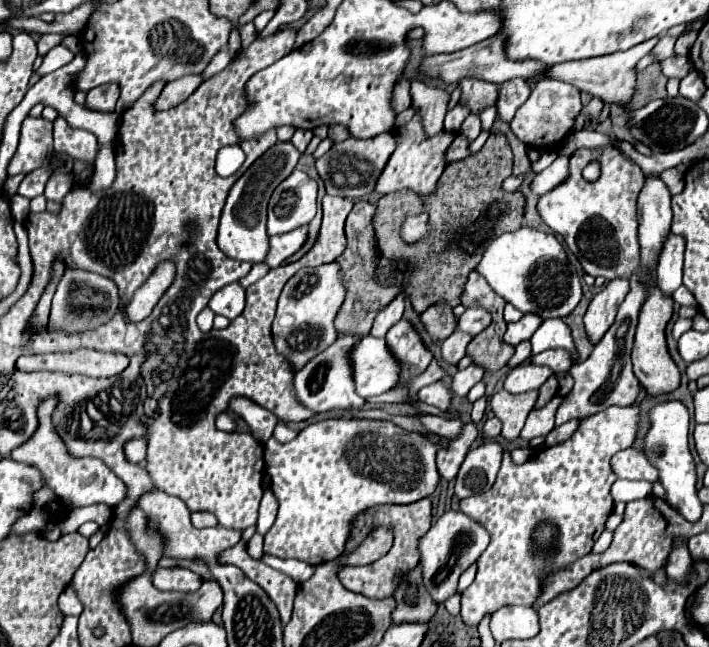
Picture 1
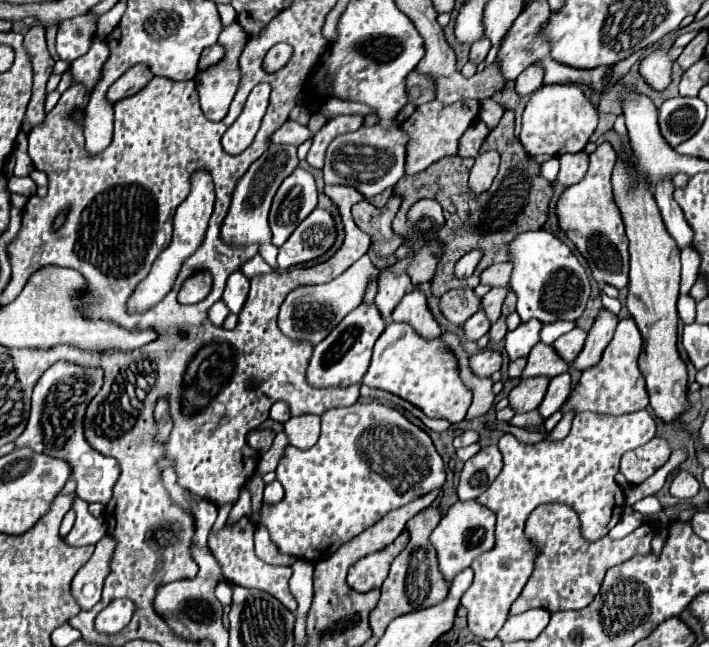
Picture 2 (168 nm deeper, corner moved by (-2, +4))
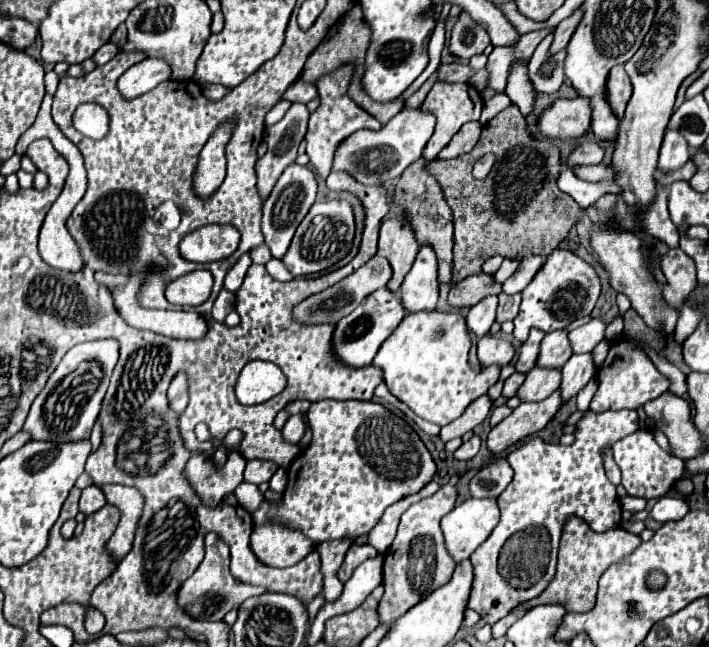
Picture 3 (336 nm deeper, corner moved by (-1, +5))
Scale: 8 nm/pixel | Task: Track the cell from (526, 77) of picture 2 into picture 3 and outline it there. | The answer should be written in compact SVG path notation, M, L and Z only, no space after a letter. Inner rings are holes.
M576 8L576 10L572 12L572 16L568 16L566 20L562 20L562 22L556 26L554 42L552 42L552 46L550 46L550 52L558 52L558 50L562 50L562 48L568 46L568 42L570 42L574 30L578 28L580 20L582 20L582 8Z

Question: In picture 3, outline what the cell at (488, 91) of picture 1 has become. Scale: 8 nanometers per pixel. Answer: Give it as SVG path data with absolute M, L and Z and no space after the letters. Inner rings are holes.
M466 12L458 16L458 22L452 28L452 36L448 42L448 52L456 58L472 58L482 54L484 48L490 44L488 32L480 24L476 24Z

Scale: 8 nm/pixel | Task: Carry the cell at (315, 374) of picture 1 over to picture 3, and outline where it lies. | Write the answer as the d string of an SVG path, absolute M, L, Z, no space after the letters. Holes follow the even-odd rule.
M380 288L380 290L372 292L368 298L362 300L362 304L354 312L350 312L348 316L344 316L338 322L338 326L334 330L334 352L336 352L336 356L352 368L368 366L374 360L382 342L394 332L394 328L402 322L404 316L406 316L406 308L404 308L400 296L390 292L388 288Z

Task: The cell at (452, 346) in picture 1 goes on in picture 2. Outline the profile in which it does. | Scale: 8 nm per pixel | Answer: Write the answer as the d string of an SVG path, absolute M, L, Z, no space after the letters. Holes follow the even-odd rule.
M477 311L477 313L475 313L473 317L469 317L469 319L465 321L465 325L463 325L465 339L467 339L467 341L477 341L479 337L483 337L483 335L489 331L489 327L491 327L491 323L487 321L485 313Z

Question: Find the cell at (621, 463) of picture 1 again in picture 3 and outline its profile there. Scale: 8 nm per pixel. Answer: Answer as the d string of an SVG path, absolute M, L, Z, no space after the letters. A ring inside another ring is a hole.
M638 430L614 444L614 460L622 470L622 486L630 496L640 498L662 498L684 474L684 462L680 458L672 458L666 450L662 450L650 430Z

